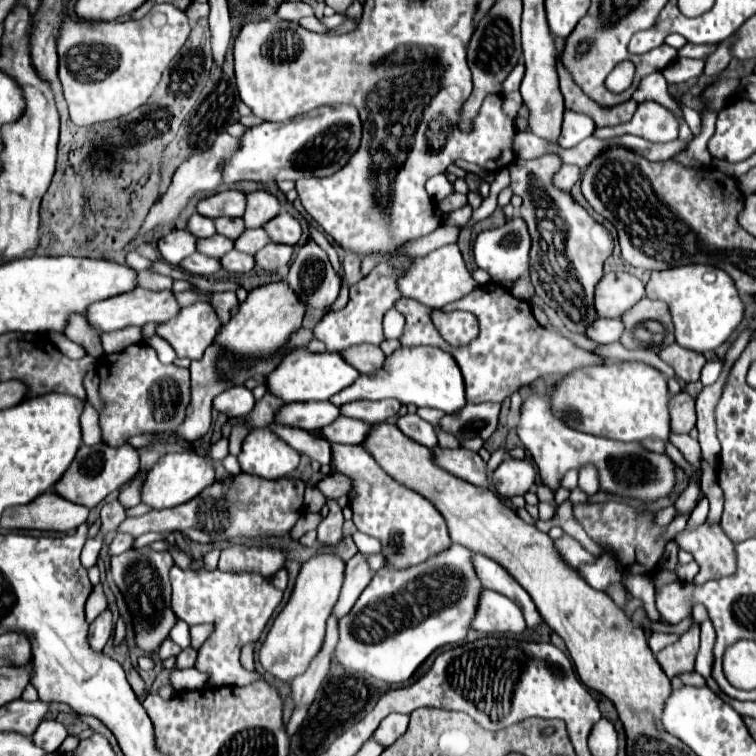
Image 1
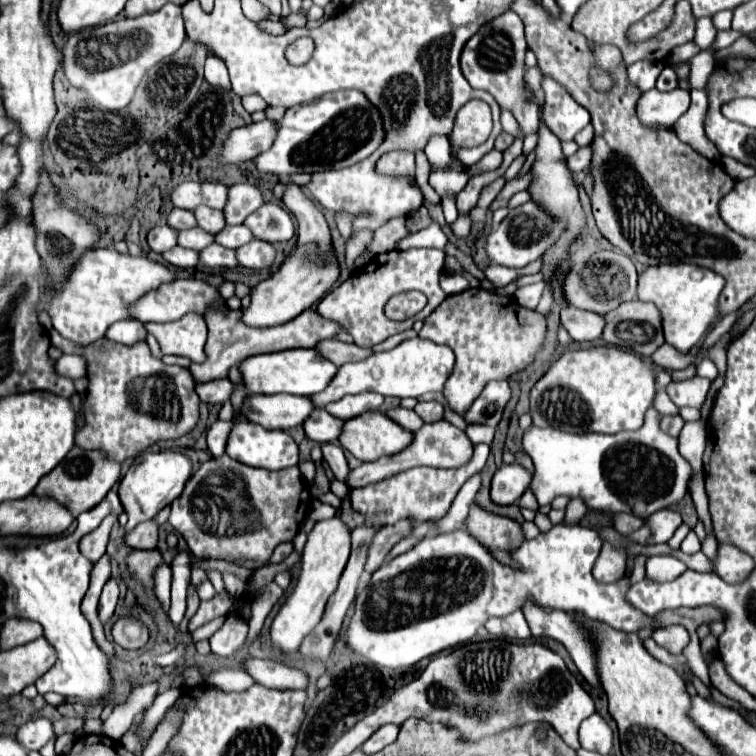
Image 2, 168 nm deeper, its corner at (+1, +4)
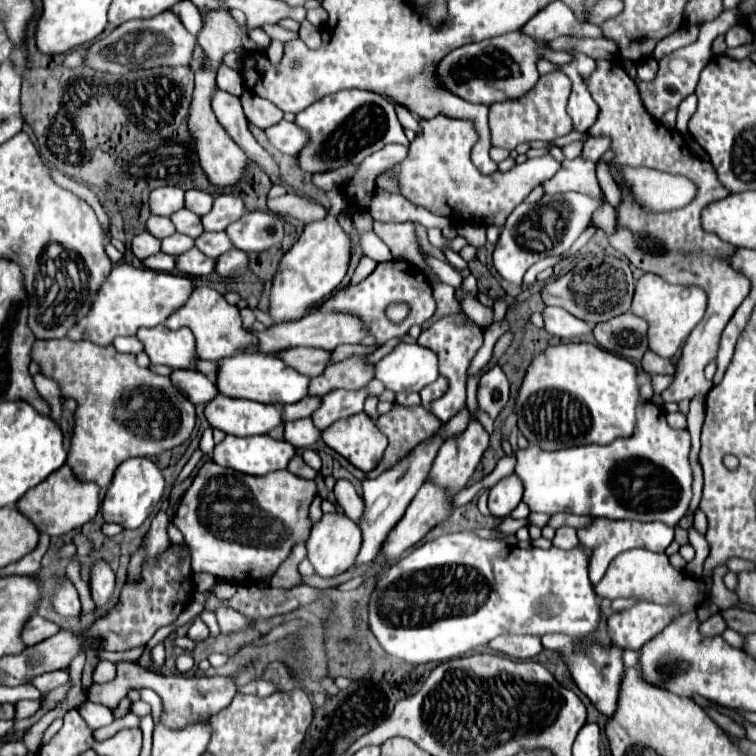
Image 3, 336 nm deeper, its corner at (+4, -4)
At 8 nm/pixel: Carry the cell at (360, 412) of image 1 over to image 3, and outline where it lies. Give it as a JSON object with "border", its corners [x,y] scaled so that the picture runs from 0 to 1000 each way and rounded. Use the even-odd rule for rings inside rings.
{"border":[[[493,501],[485,512],[475,515],[475,517],[456,517],[456,515],[443,515],[435,517],[427,528],[430,533],[425,533],[425,544],[417,544],[411,549],[414,560],[419,560],[419,565],[433,567],[435,562],[440,562],[448,554],[459,554],[464,549],[472,549],[480,544],[480,533],[485,525],[501,525],[507,520],[507,512],[499,507],[499,501]]]}

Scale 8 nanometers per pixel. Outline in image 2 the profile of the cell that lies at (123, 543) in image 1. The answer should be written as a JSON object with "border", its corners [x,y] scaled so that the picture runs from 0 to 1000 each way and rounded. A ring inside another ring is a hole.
{"border":[[[196,597],[196,599],[190,599],[185,604],[185,612],[175,615],[167,623],[167,628],[159,634],[159,644],[156,644],[156,657],[161,663],[164,679],[169,681],[167,702],[177,700],[188,689],[206,684],[214,671],[220,671],[222,665],[235,660],[251,631],[254,631],[254,612],[246,602],[230,599],[230,597],[212,597],[212,599]]]}

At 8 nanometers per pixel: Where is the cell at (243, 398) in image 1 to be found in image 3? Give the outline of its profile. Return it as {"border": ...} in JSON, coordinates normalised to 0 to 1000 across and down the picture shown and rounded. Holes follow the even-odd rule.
{"border":[[[229,491],[229,509],[239,515],[255,536],[271,536],[287,525],[287,509],[263,491]]]}

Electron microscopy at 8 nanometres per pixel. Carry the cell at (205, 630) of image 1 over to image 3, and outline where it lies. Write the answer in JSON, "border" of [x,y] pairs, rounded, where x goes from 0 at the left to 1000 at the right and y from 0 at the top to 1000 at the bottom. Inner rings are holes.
{"border":[[[261,816],[261,819],[255,821],[255,827],[250,829],[250,835],[247,835],[247,843],[255,845],[255,848],[271,845],[271,843],[276,843],[276,829],[274,829],[274,827]]]}

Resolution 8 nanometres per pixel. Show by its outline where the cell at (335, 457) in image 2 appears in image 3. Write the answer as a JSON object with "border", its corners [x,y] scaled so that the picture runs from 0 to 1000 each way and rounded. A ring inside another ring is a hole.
{"border":[[[446,634],[443,657],[446,657],[446,665],[456,673],[456,681],[472,692],[480,676],[480,660],[470,652],[470,644],[459,634]]]}

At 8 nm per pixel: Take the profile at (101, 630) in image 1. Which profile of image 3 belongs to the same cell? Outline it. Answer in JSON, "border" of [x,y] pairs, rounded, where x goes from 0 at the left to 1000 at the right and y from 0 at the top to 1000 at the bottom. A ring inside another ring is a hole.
{"border":[[[128,742],[120,753],[120,787],[128,803],[136,803],[147,795],[152,782],[152,758],[139,742]]]}

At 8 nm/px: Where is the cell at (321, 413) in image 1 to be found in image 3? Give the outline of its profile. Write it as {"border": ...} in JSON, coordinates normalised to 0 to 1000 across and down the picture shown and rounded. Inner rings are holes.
{"border":[[[287,522],[282,533],[274,533],[271,552],[279,565],[311,578],[351,575],[366,562],[377,560],[374,541],[369,536],[351,536],[329,528],[306,528],[298,522]]]}

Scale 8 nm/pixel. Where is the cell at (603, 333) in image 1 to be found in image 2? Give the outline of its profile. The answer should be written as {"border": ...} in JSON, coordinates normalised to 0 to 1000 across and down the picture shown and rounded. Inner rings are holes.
{"border":[[[743,406],[741,430],[751,438],[751,443],[765,454],[780,454],[796,446],[799,419],[783,411],[770,411],[762,406]]]}

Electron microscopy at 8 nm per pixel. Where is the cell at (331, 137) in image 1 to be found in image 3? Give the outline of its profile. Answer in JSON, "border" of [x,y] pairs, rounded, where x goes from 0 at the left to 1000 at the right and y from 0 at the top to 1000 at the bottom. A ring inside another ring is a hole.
{"border":[[[459,118],[409,139],[393,149],[390,163],[401,168],[409,187],[396,200],[393,216],[403,229],[430,229],[456,221],[459,216],[475,218],[491,202],[507,197],[515,189],[530,189],[541,194],[541,184],[525,157],[522,142],[515,131],[478,118]]]}

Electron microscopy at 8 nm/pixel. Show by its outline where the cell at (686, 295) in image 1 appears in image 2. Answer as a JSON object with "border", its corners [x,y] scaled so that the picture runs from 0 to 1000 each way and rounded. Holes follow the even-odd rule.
{"border":[[[910,348],[862,351],[844,369],[844,396],[862,398],[876,417],[878,448],[897,464],[910,467],[942,433],[950,411],[950,393],[958,380],[958,366],[934,353]]]}

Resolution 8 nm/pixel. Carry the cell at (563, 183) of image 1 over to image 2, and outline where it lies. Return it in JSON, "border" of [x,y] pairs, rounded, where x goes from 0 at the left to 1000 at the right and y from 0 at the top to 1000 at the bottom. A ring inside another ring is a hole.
{"border":[[[775,192],[775,194],[767,194],[757,208],[751,208],[751,221],[757,226],[772,226],[778,224],[780,213],[783,213],[783,194]]]}

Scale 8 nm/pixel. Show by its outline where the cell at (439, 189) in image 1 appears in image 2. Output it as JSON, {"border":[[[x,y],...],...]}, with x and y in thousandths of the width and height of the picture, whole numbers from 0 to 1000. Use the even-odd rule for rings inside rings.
{"border":[[[593,258],[585,263],[585,276],[587,276],[587,287],[590,295],[598,298],[606,290],[606,279],[603,279],[603,269],[601,269],[601,258]]]}

